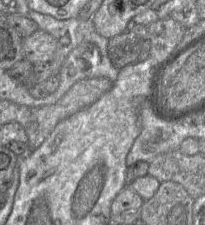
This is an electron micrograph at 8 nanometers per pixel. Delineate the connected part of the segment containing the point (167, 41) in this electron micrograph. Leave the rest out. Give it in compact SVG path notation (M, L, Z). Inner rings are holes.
M171 16L148 24L136 24L108 42L108 56L117 68L152 59L153 68L180 43L187 28Z

